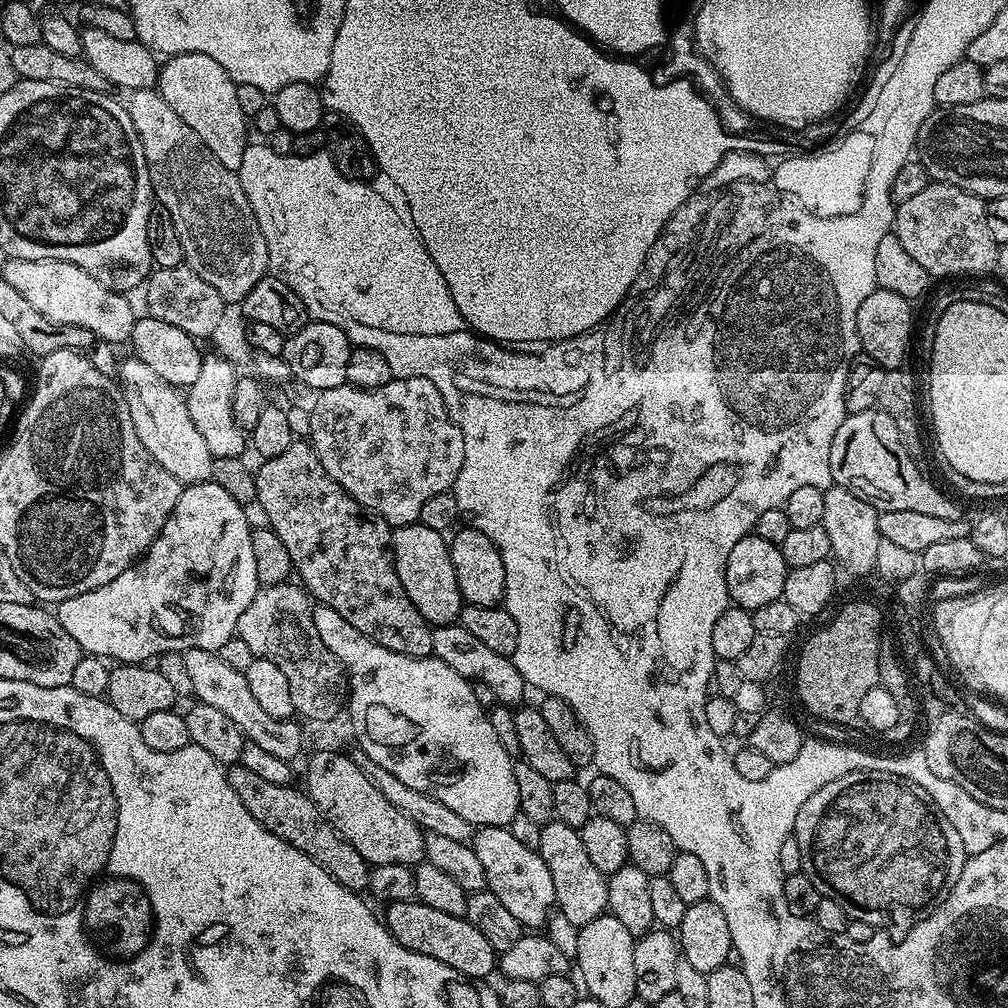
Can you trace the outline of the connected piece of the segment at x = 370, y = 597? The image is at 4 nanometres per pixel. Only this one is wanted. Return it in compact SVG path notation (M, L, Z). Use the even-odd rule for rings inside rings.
M293 442L282 454L263 461L255 469L256 499L264 511L267 527L271 528L278 538L282 538L282 546L290 550L290 562L295 575L300 575L299 583L305 593L316 604L330 606L330 610L338 610L354 630L366 634L374 642L407 656L432 655L433 625L418 614L414 602L402 590L402 582L396 573L396 562L392 558L392 528L375 514L369 514L318 462L318 454L311 443Z

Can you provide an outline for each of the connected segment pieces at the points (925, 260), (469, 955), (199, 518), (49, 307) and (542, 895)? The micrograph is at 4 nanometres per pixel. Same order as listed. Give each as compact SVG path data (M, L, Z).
M929 182L926 190L914 194L914 198L906 198L906 202L895 205L894 235L902 242L910 258L928 272L929 277L936 276L972 276L980 278L991 273L996 266L997 243L990 234L990 226L986 226L988 210L985 201L979 196L970 194L958 186Z
M415 898L394 902L383 909L382 919L388 926L388 932L406 950L414 950L418 954L426 954L426 958L438 958L438 962L446 962L446 966L454 966L458 974L466 974L471 980L483 981L498 968L498 953L485 936L464 916L445 914L442 910L434 910L434 906L426 906Z
M211 482L187 485L181 491L174 510L166 518L160 535L144 551L143 556L139 557L132 567L122 570L122 574L118 574L118 578L114 578L114 582L106 582L106 586L98 586L86 594L78 594L69 600L61 600L54 608L56 621L64 627L66 634L70 634L70 638L74 638L74 642L78 642L78 646L85 653L111 658L121 664L143 664L151 661L151 656L159 658L165 652L183 654L192 648L210 650L211 652L217 651L224 643L236 636L238 618L242 618L242 614L250 605L250 600L256 596L261 587L258 582L258 570L254 570L254 550L250 547L252 528L250 523L248 524L248 516L244 512L247 512L245 505L234 502L234 498L230 498L230 494L226 494L226 490L222 490L222 486Z
M10 258L2 269L2 278L42 314L54 326L69 324L75 328L90 330L93 337L104 342L127 341L136 325L138 312L132 309L129 298L123 292L102 286L86 270L74 266L74 262L62 262L54 258Z
M506 826L481 827L470 843L474 854L478 854L478 862L482 862L482 870L486 870L487 891L492 892L494 898L498 898L498 902L502 902L502 906L506 906L506 910L510 910L525 929L543 929L553 911L556 895L554 878L550 878L550 870L546 870L546 862L542 862L539 851L522 846L522 842L517 842Z

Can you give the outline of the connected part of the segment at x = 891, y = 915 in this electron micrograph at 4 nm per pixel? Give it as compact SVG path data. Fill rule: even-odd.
M851 772L842 774L842 778L834 778L834 782L826 782L822 790L810 794L810 798L802 802L802 810L798 810L794 835L798 842L798 850L802 850L802 871L808 875L810 882L814 882L814 886L818 886L821 896L838 902L838 906L846 910L849 920L870 922L870 926L875 929L892 928L895 924L904 924L903 926L915 924L945 895L947 889L954 886L958 874L962 874L962 866L966 859L962 838L958 838L958 830L954 830L954 826L946 822L938 806L934 806L930 794L926 794L926 790L918 786L918 782L910 782L896 772Z

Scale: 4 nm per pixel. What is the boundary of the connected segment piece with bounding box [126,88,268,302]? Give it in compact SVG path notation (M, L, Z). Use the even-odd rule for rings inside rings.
M137 88L129 96L126 107L142 142L152 194L170 214L174 230L178 230L184 263L210 282L224 301L244 300L268 272L268 251L239 175L226 170L210 154L206 142L170 110L156 88Z

